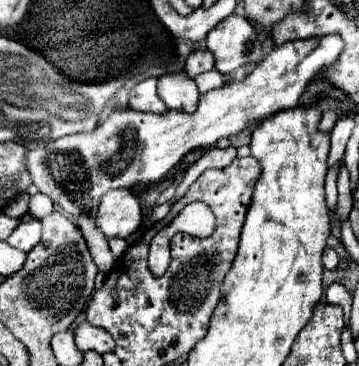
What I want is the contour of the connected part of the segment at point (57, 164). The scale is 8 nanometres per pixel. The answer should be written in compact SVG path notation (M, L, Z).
M339 35L287 41L283 45L275 45L273 51L267 53L267 57L257 63L251 75L247 75L241 83L231 83L201 95L195 113L139 113L133 109L113 111L89 135L61 137L47 147L29 151L27 167L33 183L71 219L75 219L83 235L89 235L95 231L93 219L103 193L117 187L131 187L135 183L157 183L191 149L211 147L219 137L237 135L249 123L263 119L263 115L297 107L309 81L331 67L339 59L341 51L343 41Z

